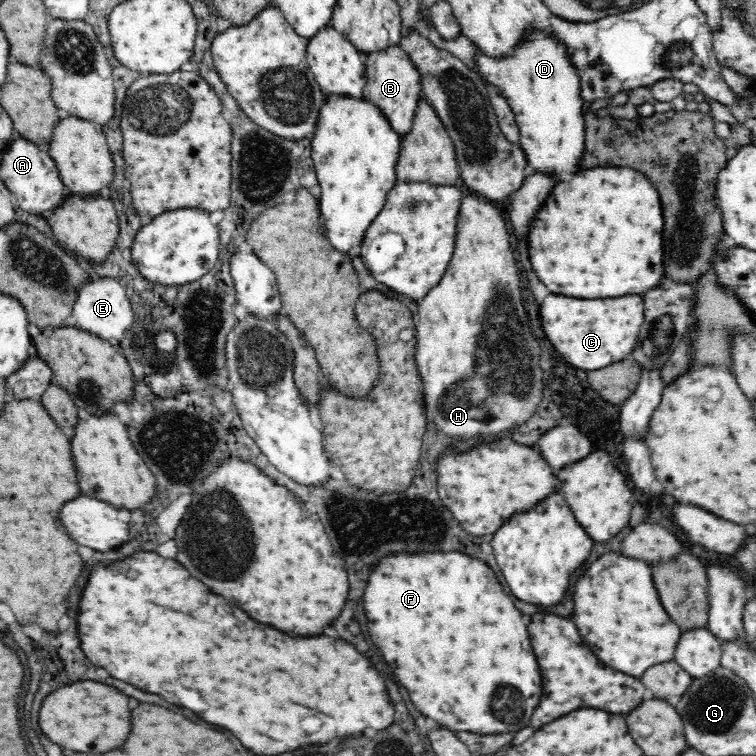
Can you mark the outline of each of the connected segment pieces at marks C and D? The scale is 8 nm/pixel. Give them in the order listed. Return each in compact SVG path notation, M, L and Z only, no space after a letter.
M546 296L540 316L546 336L568 362L582 370L598 370L624 360L636 348L638 332L642 326L642 312L642 296L604 300Z
M532 32L508 58L488 58L478 50L476 71L484 82L494 83L502 91L502 95L508 99L519 126L517 145L523 150L529 173L544 174L544 176L556 178L556 182L562 182L560 178L564 174L576 176L584 160L584 148L586 148L585 115L582 113L583 102L579 95L576 69L567 57L565 46L559 44L549 34Z

